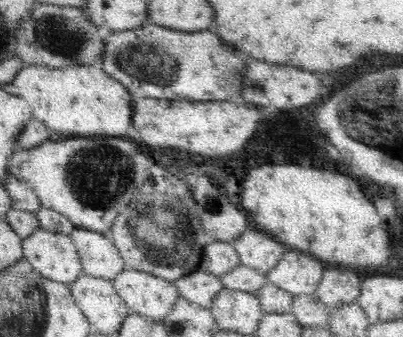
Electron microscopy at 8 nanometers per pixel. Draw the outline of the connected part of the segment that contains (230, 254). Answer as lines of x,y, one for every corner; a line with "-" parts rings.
206,239
201,256
201,266
215,276
227,274
241,265
239,254
232,242

